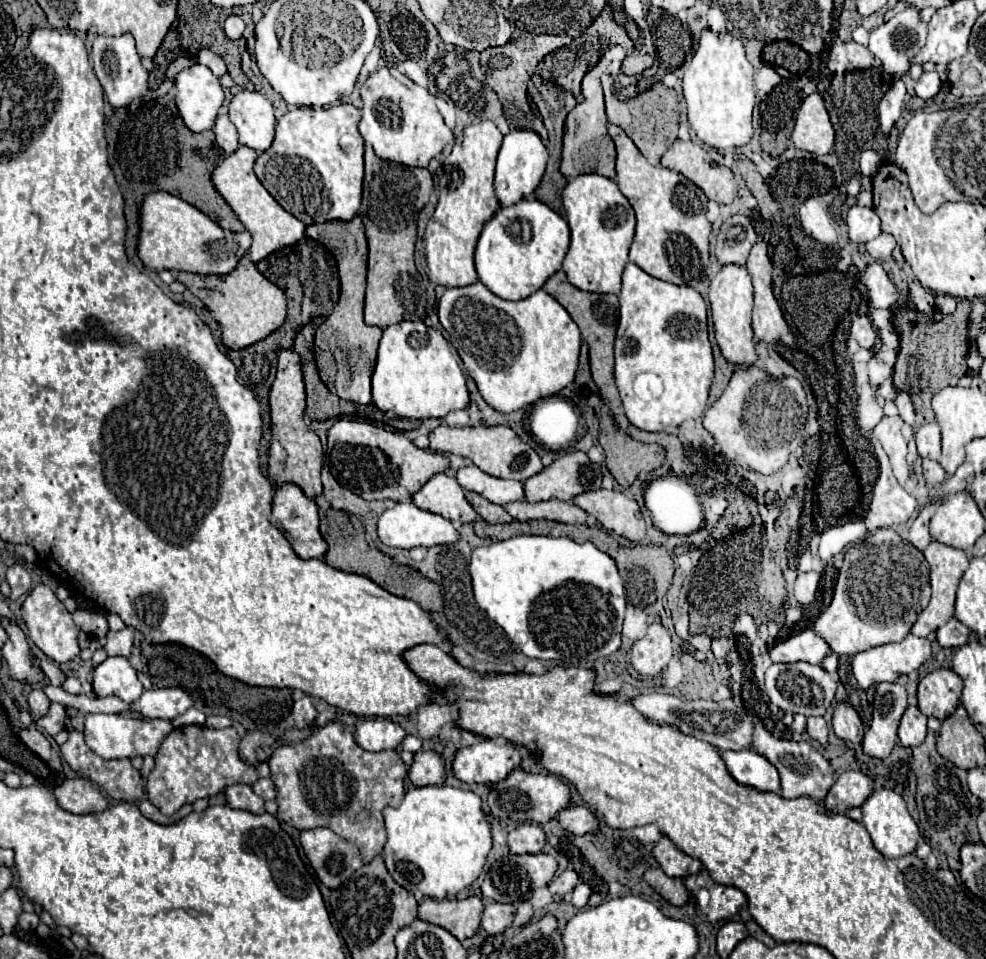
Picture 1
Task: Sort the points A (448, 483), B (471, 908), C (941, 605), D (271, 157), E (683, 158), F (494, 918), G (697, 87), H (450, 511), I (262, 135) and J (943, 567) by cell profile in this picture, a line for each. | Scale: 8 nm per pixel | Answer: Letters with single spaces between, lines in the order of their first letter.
A H
B
C J
D
E
F
G
I

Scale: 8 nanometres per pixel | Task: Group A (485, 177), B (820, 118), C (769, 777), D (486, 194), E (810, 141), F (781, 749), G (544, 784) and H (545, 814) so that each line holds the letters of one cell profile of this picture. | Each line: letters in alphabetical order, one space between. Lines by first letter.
A D
B E
C
F
G H

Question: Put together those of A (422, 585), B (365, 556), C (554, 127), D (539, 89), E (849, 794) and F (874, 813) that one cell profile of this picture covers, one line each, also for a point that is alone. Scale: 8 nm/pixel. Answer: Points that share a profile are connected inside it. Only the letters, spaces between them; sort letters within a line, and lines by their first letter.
A B
C D
E
F

